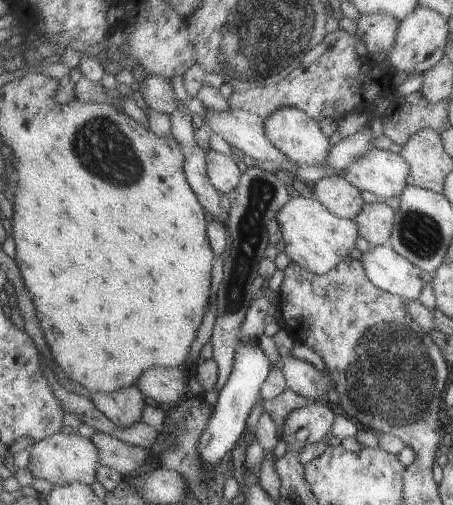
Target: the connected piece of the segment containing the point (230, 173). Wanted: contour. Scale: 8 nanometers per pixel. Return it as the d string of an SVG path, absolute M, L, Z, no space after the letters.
M210 150L207 153L207 157L212 184L223 195L228 196L242 182L243 172L240 170L240 166L230 156L214 150Z

